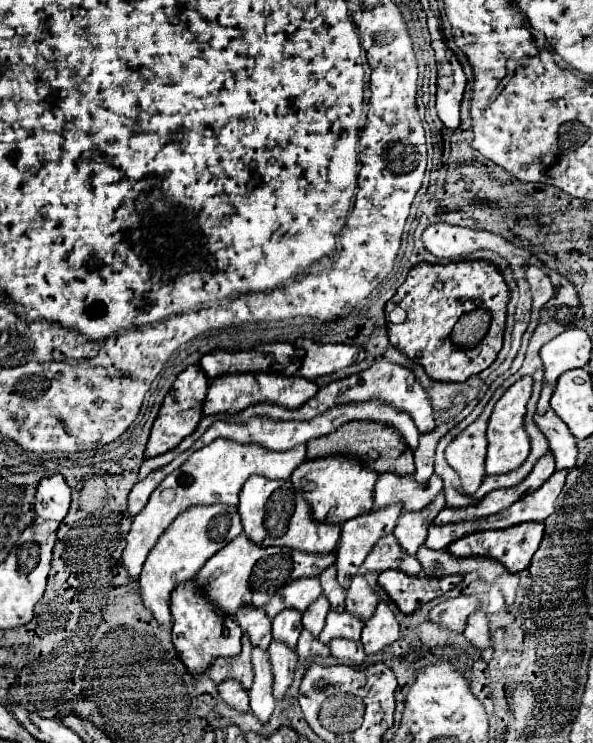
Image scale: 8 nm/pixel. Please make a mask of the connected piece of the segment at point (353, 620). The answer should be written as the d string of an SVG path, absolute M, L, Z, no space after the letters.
M330 611L328 613L328 617L326 617L326 627L324 627L324 631L320 633L320 637L318 637L318 641L320 643L324 643L324 645L328 645L332 639L336 639L336 637L340 637L340 639L350 639L350 641L360 641L360 631L362 631L362 627L364 627L364 623L358 619L358 617L354 617L354 615L350 615L350 613L334 613L334 611Z

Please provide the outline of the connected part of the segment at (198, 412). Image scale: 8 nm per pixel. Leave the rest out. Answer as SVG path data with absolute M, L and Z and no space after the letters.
M196 365L188 367L186 371L182 371L176 377L176 381L174 381L172 389L168 391L168 395L166 395L162 407L160 407L160 413L158 413L154 425L152 425L144 457L162 455L162 453L174 449L184 437L188 437L188 435L192 435L196 431L198 421L202 419L202 403L204 403L206 391L208 391L208 377Z

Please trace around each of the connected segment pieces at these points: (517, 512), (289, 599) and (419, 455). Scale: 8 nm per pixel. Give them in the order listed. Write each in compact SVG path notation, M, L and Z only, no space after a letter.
M554 471L554 475L540 489L524 495L506 511L500 511L496 529L506 529L526 521L544 521L554 511L554 501L564 487L566 473L568 471Z
M316 577L296 579L292 583L288 583L284 589L276 591L276 595L264 607L264 611L268 613L270 619L276 617L284 609L296 609L296 611L302 613L320 595L322 595L322 587L320 587L320 581Z
M476 401L468 403L466 409L458 415L458 419L452 419L452 421L448 421L448 423L442 423L442 425L438 425L434 431L420 435L420 445L418 445L418 449L414 451L414 463L416 463L414 479L416 479L418 485L426 485L428 479L430 479L430 475L434 473L434 451L436 451L438 441L440 441L460 419L464 419L464 417L472 411L474 405L476 405Z

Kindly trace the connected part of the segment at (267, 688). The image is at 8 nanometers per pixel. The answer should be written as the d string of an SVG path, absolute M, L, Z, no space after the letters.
M252 649L252 667L254 683L250 689L250 709L260 719L260 723L268 723L276 707L272 697L272 669L268 663L268 653L262 649Z

